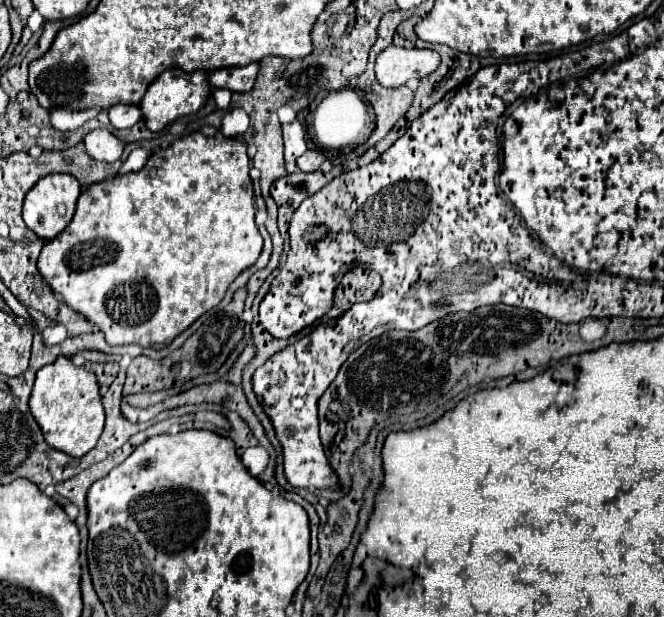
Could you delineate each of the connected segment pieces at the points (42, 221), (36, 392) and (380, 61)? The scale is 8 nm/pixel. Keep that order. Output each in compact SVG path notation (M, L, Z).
M52 173L44 179L40 179L28 193L24 199L24 223L40 237L40 239L54 239L58 233L64 231L64 227L70 223L74 209L76 209L76 201L80 197L80 183L76 181L76 177L68 175L68 173Z
M58 357L36 373L30 411L38 421L46 443L70 457L86 455L98 443L104 427L104 409L96 375L86 367L76 367L68 357Z
M390 45L376 59L376 79L388 89L398 89L410 79L422 79L440 65L440 55L430 49L404 49Z

